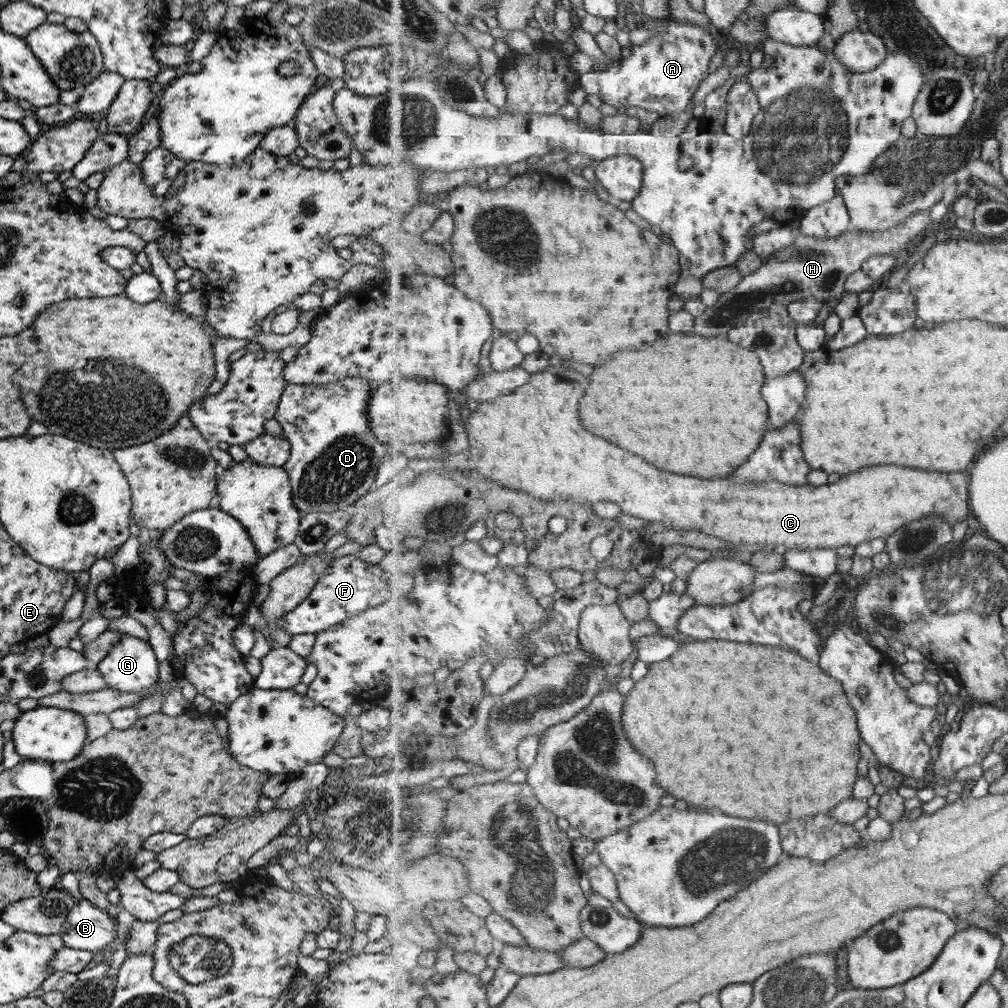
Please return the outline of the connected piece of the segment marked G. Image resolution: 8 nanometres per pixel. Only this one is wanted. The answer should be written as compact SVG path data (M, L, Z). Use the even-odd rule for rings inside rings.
M123 633L94 667L109 689L134 693L157 681L157 663L147 641Z

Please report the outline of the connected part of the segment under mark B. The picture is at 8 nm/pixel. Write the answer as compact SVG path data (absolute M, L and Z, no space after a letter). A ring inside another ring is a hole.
M84 898L73 903L58 935L63 947L102 952L116 937L117 923L112 922L106 911Z

